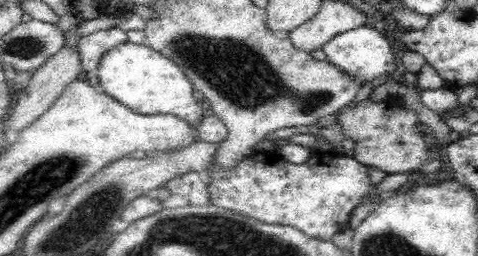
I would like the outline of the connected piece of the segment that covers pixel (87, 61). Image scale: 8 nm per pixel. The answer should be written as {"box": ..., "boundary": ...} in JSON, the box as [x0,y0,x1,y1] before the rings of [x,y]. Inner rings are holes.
{"box":[74,26,126,78],"boundary":[[[117,26],[79,37],[74,48],[81,64],[80,77],[84,78],[90,71],[98,68],[99,61],[106,51],[126,41],[126,31]]]}

